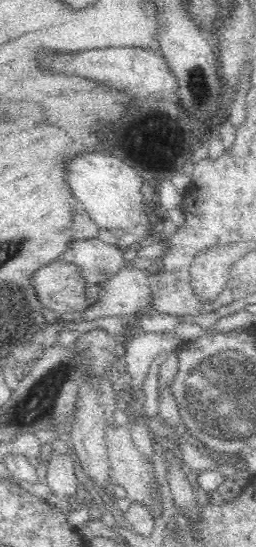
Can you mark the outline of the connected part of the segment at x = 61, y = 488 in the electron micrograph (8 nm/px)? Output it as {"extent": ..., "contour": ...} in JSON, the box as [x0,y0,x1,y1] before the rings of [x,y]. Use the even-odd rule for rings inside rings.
{"extent":[46,453,80,498],"contour":[[[51,453],[48,460],[46,483],[53,491],[53,496],[72,498],[77,491],[80,477],[75,473],[73,462],[66,454]]]}

